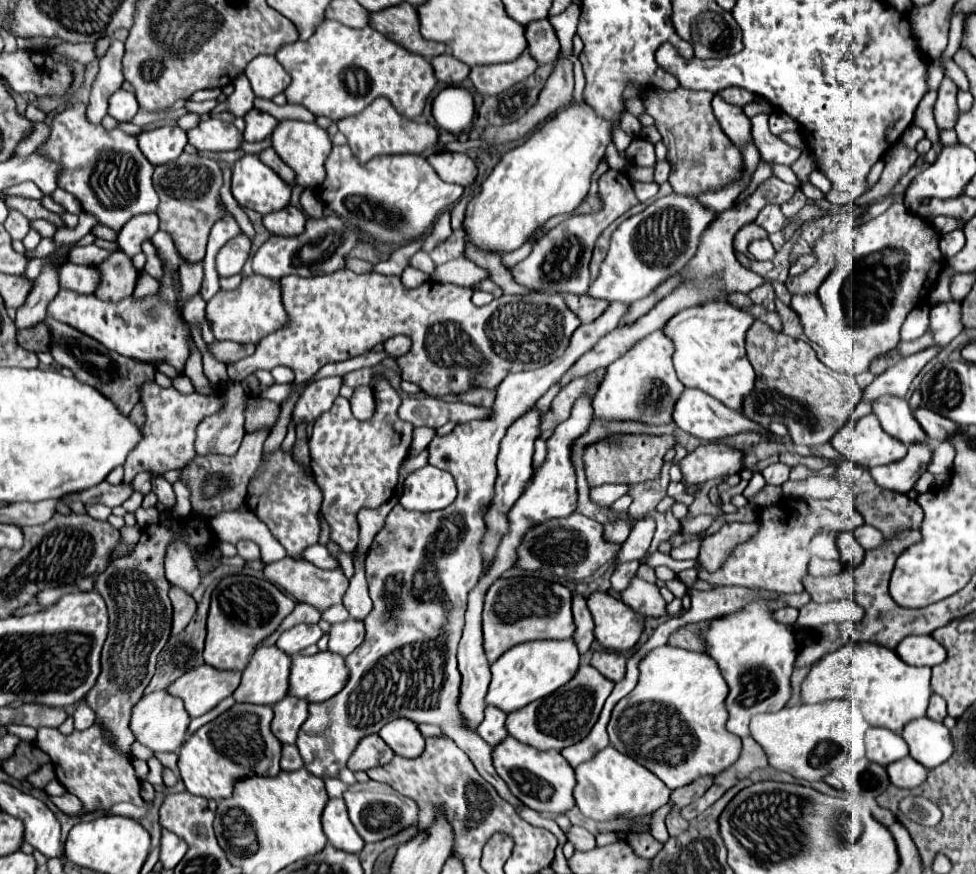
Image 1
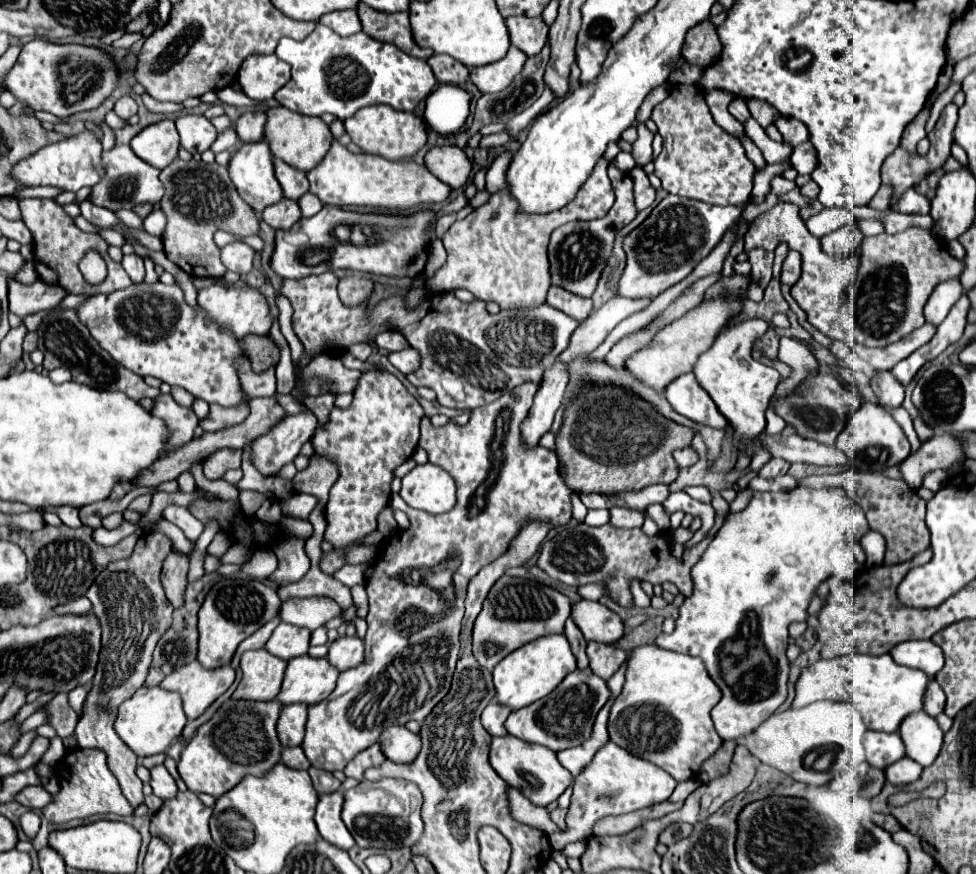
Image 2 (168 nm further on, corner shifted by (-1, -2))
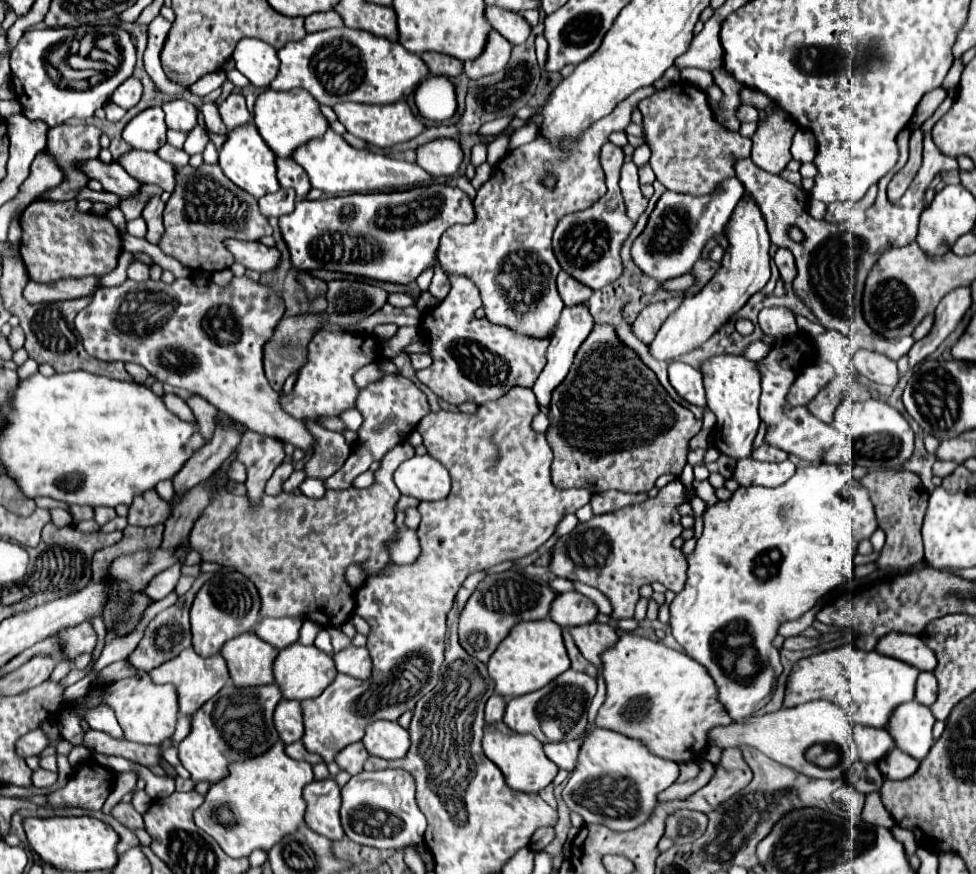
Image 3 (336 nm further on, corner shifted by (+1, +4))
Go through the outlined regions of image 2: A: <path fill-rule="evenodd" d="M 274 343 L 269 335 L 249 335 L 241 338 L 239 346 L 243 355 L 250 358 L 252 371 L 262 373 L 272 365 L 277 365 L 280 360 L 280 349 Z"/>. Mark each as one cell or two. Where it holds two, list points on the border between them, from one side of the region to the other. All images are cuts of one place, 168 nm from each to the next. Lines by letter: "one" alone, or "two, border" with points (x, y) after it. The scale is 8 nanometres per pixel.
A: one

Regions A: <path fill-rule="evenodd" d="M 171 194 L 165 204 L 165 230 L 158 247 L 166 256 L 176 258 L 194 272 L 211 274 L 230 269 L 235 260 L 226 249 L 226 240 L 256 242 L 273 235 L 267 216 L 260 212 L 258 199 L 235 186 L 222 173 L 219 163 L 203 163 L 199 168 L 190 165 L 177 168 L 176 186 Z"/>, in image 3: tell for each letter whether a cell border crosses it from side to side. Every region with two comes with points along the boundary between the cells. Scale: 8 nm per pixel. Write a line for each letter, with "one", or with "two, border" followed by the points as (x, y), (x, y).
A: one

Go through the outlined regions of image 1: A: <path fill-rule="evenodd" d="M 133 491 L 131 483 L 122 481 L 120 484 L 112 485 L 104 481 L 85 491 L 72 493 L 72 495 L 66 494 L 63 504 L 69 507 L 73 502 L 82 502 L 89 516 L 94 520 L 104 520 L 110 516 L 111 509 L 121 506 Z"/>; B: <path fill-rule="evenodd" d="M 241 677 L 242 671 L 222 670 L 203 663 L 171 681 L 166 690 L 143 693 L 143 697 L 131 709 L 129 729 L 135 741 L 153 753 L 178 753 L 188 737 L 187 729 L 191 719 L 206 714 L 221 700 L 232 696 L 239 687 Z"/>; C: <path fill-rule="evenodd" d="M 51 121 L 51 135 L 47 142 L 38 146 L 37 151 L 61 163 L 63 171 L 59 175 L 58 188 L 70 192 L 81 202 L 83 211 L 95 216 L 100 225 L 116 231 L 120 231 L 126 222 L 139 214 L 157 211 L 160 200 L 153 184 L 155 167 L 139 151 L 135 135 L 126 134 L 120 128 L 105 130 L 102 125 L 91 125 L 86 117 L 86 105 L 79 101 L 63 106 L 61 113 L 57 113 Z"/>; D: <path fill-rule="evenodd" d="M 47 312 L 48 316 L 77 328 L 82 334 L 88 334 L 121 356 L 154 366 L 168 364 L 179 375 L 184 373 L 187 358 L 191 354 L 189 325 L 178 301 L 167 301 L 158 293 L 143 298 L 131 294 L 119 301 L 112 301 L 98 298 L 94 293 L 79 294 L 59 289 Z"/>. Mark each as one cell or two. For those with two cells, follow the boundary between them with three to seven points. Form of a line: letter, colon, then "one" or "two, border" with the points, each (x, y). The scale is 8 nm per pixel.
A: two, border (85, 506), (88, 503), (98, 502), (103, 503), (110, 509)
B: two, border (165, 691), (178, 697), (183, 702), (184, 709), (192, 718)
C: one
D: one

